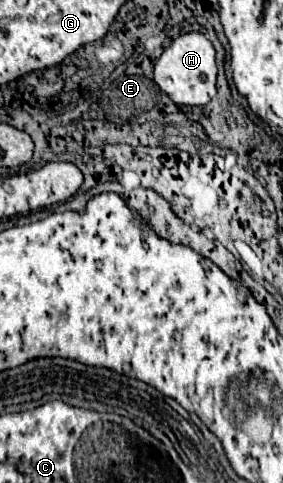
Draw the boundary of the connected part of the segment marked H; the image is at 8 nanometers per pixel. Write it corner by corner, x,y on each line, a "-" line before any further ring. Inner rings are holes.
186,32
178,36
158,58
154,66
154,82
176,102
188,106
204,106
208,104
218,88
216,88
216,50
210,38
204,32

